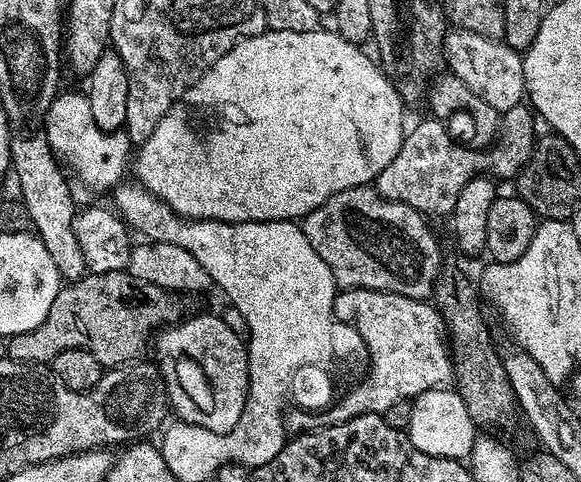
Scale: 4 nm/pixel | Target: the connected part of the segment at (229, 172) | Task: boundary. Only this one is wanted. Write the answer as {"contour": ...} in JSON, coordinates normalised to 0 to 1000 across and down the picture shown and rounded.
{"contour":[[[547,58],[535,66],[487,66],[463,62],[437,79],[420,79],[398,108],[382,116],[368,137],[355,145],[353,156],[322,189],[303,216],[274,249],[267,274],[255,290],[241,297],[236,320],[234,376],[260,396],[274,415],[286,419],[303,444],[315,452],[337,456],[355,452],[372,461],[501,461],[522,456],[556,415],[590,398],[597,390],[637,384],[680,332],[690,295],[697,288],[697,228],[690,197],[676,176],[668,151],[640,118],[627,112],[623,98],[599,87],[571,60]]]}

